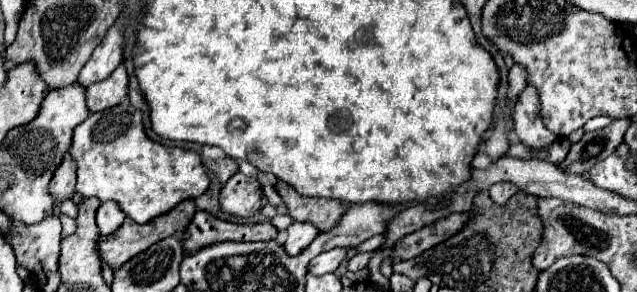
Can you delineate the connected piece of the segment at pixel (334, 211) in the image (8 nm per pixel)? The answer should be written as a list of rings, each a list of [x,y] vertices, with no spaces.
[[[276,182],[276,190],[288,208],[288,214],[298,222],[312,222],[318,230],[330,230],[344,214],[342,204],[326,198],[306,198],[296,194],[286,182]]]

